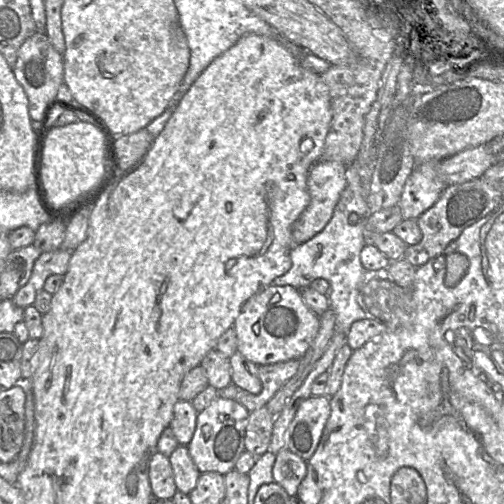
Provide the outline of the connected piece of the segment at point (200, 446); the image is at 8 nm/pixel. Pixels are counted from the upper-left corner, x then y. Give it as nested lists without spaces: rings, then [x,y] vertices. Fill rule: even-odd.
[[[218,394],[210,404],[198,412],[193,437],[187,445],[189,454],[201,472],[218,472],[225,475],[245,451],[245,431],[250,412],[234,399]]]

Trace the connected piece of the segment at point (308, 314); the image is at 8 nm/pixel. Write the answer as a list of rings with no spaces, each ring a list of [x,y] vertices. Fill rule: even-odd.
[[[270,285],[250,297],[235,319],[237,351],[257,365],[301,359],[316,338],[320,318],[305,304],[301,291],[290,286]]]

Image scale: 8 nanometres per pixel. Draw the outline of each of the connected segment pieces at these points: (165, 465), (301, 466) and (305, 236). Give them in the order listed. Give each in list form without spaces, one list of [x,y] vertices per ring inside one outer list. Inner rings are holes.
[[[158,451],[150,459],[149,481],[157,500],[171,500],[177,491],[169,458]]]
[[[284,447],[276,454],[272,472],[274,482],[280,484],[289,496],[295,496],[306,476],[307,461]]]
[[[318,160],[310,169],[307,186],[310,203],[292,225],[294,245],[307,242],[324,229],[346,187],[347,166]]]

